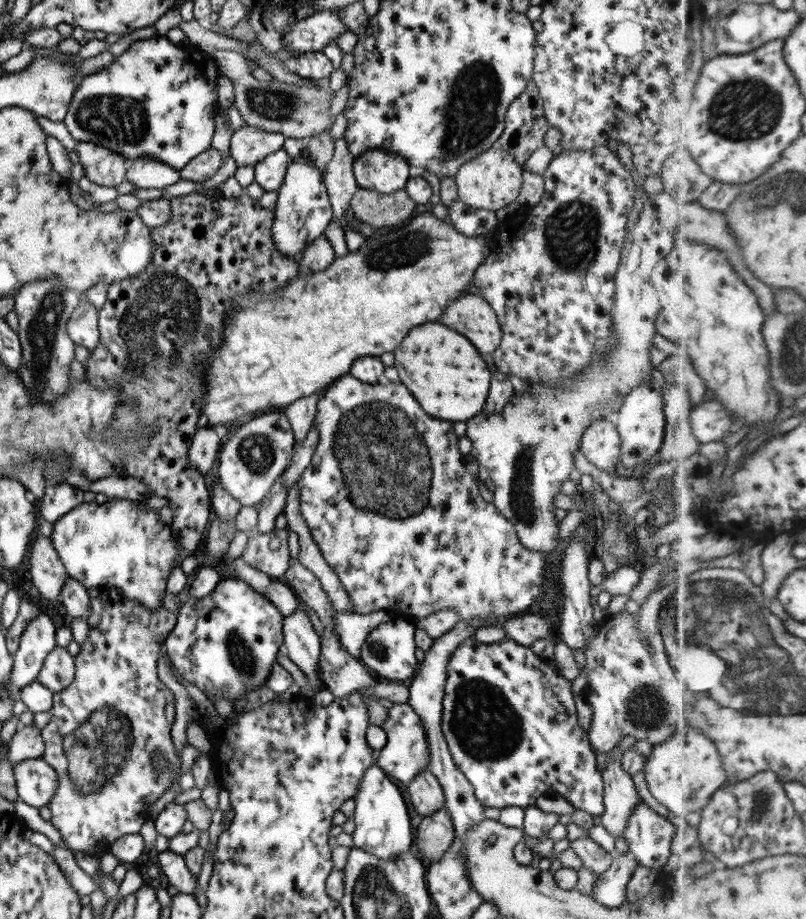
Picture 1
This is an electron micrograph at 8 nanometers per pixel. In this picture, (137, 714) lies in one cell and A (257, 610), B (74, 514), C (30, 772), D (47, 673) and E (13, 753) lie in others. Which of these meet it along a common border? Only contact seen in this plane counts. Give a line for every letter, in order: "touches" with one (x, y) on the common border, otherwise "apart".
A: touches (169, 631)
B: touches (140, 603)
C: touches (56, 778)
D: touches (70, 681)
E: touches (42, 741)

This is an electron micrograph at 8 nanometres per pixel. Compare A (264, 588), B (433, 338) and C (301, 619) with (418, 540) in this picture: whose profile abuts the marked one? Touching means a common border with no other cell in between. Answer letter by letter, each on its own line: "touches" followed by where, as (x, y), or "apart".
A: apart
B: touches (420, 406)
C: apart

